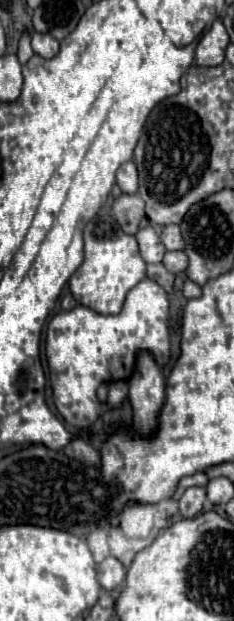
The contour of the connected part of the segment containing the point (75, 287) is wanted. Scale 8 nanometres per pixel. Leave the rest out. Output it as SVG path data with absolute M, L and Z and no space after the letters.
M112 214L94 216L84 228L84 262L72 274L68 286L72 296L98 314L118 314L126 294L146 276L146 262L138 252L134 236L124 234Z

